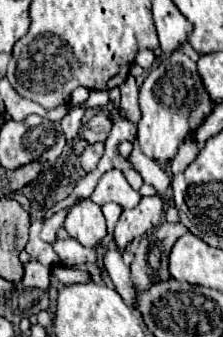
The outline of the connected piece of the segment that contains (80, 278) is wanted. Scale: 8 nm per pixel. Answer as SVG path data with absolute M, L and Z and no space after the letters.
M56 266L52 270L60 282L64 284L76 284L76 282L88 282L90 276L86 272L80 272L80 270L72 270L72 268L64 268L64 266Z

